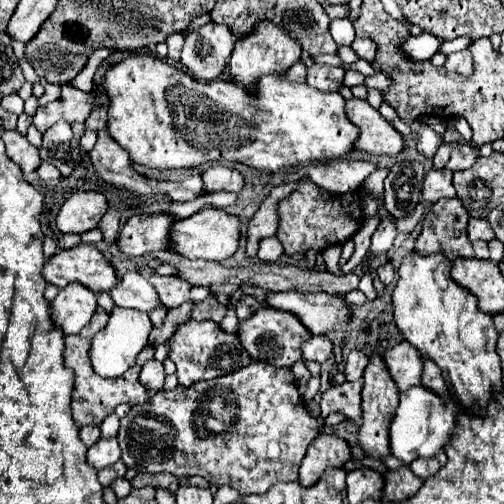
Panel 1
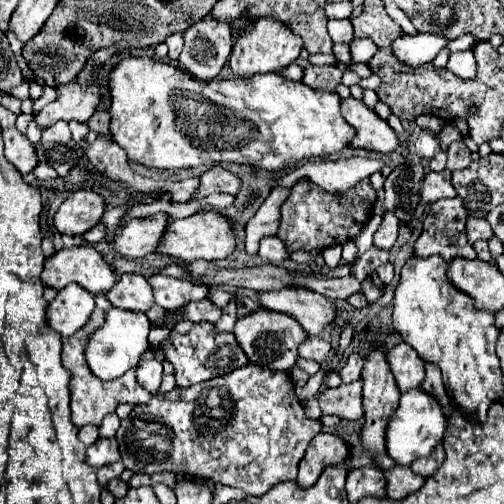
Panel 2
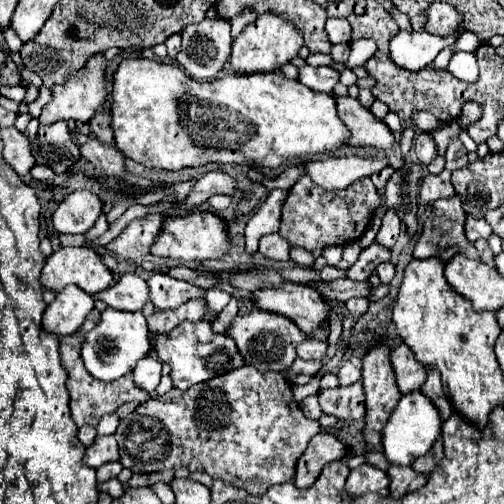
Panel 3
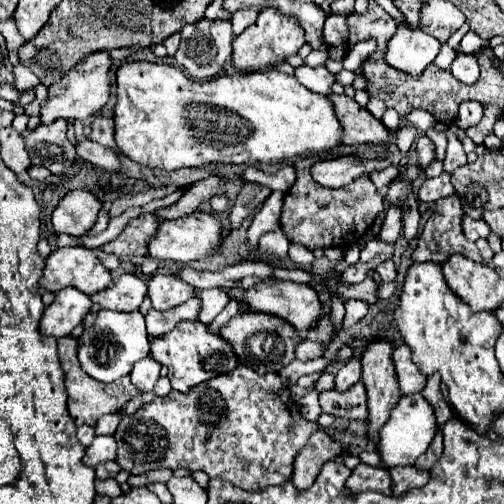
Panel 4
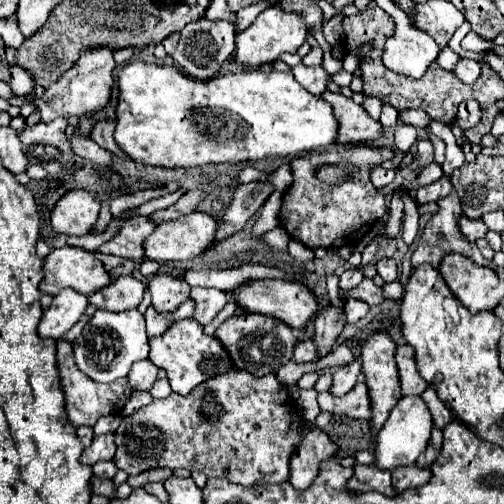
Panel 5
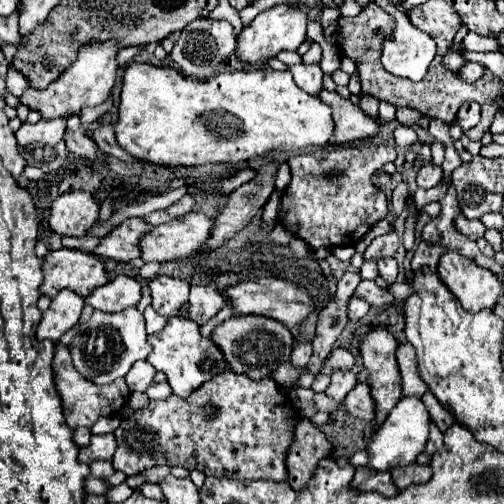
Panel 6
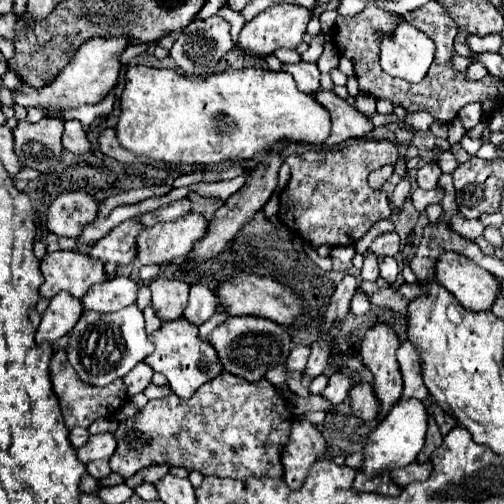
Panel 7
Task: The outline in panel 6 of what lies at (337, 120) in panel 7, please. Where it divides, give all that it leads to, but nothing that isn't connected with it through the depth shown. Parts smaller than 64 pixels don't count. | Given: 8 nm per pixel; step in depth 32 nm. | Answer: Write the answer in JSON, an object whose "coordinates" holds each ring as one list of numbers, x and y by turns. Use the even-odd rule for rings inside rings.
{"coordinates":[[328,90,320,92,318,98,332,108,332,118,334,118,332,144,364,140,376,134,378,130,376,122,370,116,366,116,358,106,354,106,350,100]]}

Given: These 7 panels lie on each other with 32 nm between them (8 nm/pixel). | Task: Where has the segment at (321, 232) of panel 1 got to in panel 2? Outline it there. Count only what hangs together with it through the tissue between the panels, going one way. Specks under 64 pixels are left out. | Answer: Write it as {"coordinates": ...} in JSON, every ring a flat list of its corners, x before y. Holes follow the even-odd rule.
{"coordinates":[[302,178,294,184,290,190,290,196,282,204,282,220,278,238,282,238,288,246,288,252,294,250,324,250,334,244,346,244,348,240,354,240,364,224,370,218,370,210,376,204,378,196,370,184,370,180,358,182,354,188,348,188,346,192,326,192,310,178]]}

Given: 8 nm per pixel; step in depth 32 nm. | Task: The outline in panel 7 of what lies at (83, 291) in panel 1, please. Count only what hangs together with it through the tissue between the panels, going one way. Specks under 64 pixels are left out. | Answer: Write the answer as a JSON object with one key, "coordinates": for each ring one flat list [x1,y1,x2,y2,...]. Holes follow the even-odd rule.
{"coordinates":[[68,292,56,294,50,300,46,312,42,314,42,322,36,330,36,344,42,342,56,342,58,338,66,336,82,314,82,304,78,298,70,296]]}

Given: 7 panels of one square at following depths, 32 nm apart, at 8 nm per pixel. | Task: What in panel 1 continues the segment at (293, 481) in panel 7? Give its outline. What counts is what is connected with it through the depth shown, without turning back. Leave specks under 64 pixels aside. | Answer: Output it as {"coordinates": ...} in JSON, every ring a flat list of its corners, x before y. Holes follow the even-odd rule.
{"coordinates":[[322,432,308,446,308,452,300,464,298,482,308,488,318,482,326,468,344,466,350,458,350,446,342,438]]}

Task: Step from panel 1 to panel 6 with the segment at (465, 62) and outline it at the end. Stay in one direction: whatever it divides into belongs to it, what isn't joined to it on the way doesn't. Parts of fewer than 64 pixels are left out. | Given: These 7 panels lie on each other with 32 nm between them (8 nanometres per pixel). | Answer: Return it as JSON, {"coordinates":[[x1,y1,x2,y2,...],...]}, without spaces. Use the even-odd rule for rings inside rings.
{"coordinates":[[466,62,466,66,460,70,460,76,462,76,462,80,466,80,466,82,476,82,478,78,482,78,484,72,486,72,486,70,484,70,482,64]]}

